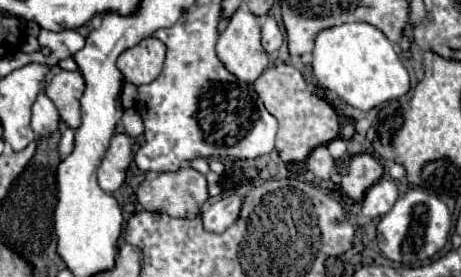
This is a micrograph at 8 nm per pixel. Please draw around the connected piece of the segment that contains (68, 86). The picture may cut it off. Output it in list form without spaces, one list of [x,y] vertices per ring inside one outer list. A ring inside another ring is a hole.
[[[59,71],[51,85],[45,89],[47,97],[59,109],[59,117],[71,127],[81,127],[81,113],[79,113],[79,99],[85,91],[85,79],[77,71]]]

